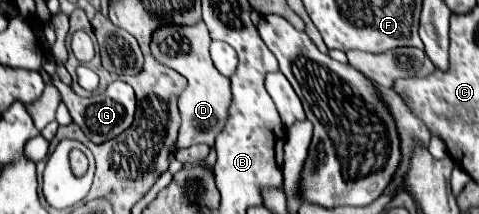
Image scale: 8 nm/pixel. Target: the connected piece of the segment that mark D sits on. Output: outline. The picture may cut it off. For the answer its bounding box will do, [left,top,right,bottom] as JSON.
[151,23,231,147]

